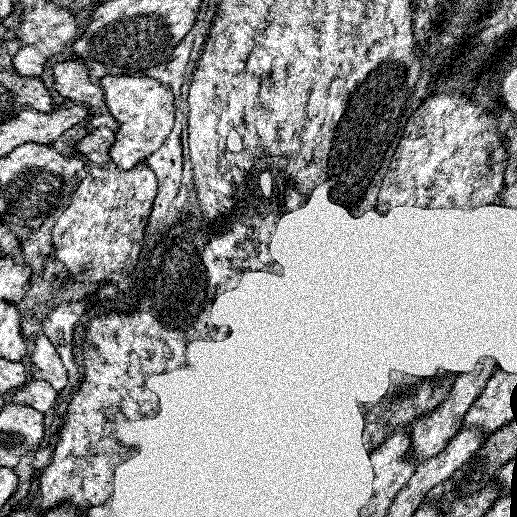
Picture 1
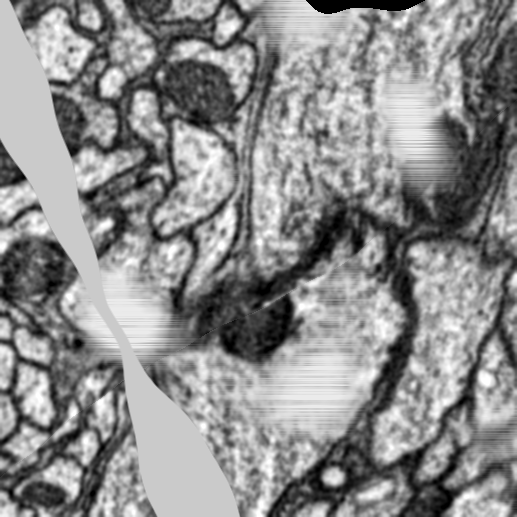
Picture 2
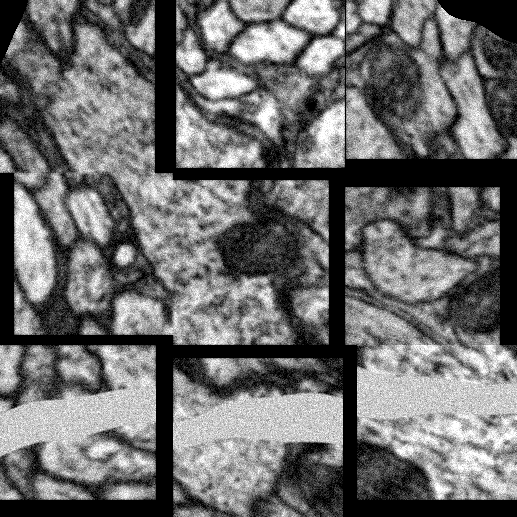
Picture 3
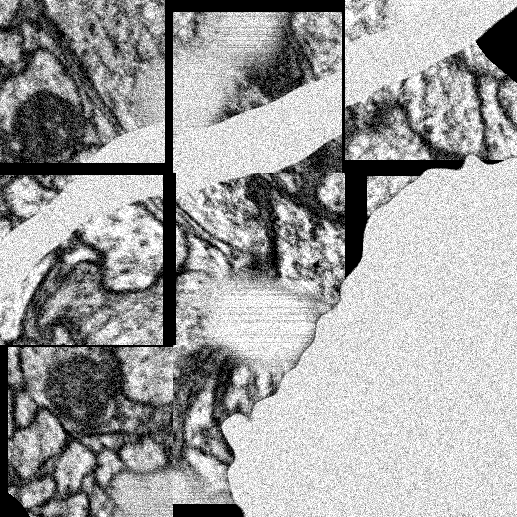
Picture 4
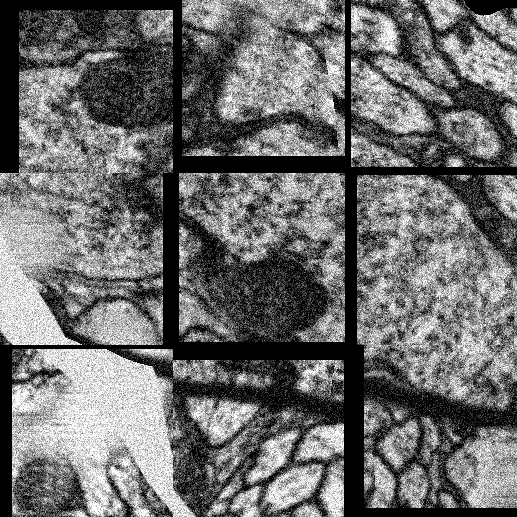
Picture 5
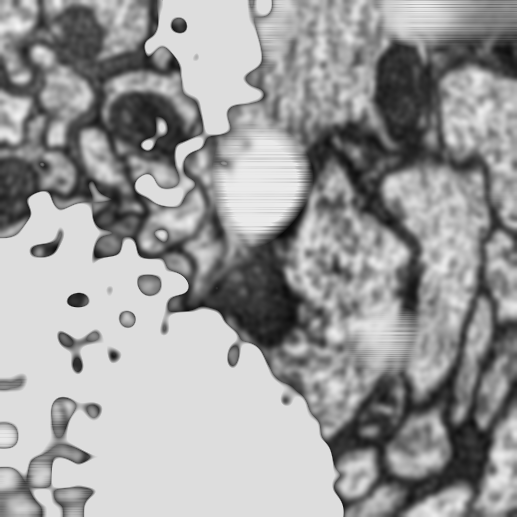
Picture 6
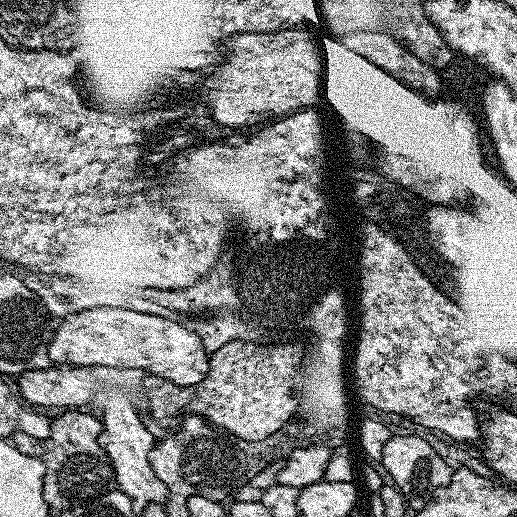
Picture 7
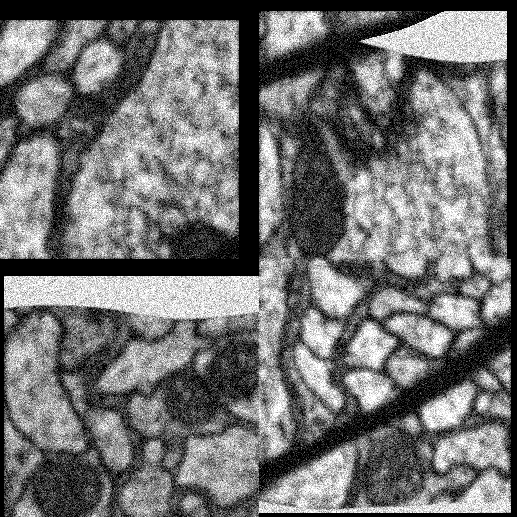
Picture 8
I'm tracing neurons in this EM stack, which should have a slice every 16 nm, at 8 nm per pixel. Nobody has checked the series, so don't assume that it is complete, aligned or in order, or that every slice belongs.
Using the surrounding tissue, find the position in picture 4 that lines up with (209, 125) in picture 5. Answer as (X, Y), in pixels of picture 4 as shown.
(307, 193)

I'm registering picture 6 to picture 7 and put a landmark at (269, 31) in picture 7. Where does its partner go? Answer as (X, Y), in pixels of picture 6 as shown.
(488, 193)

